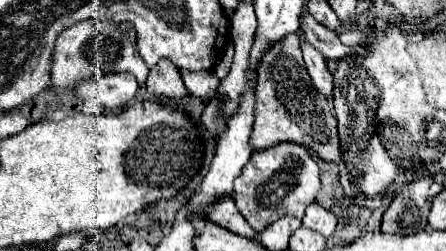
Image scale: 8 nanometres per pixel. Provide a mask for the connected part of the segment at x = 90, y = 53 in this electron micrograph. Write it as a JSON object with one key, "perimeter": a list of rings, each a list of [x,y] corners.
{"perimeter":[[[87,19],[71,25],[57,37],[51,67],[51,83],[57,91],[69,89],[87,77],[119,71],[133,73],[139,85],[145,85],[149,75],[149,67],[137,51],[137,33],[131,23],[107,23],[99,19]]]}

